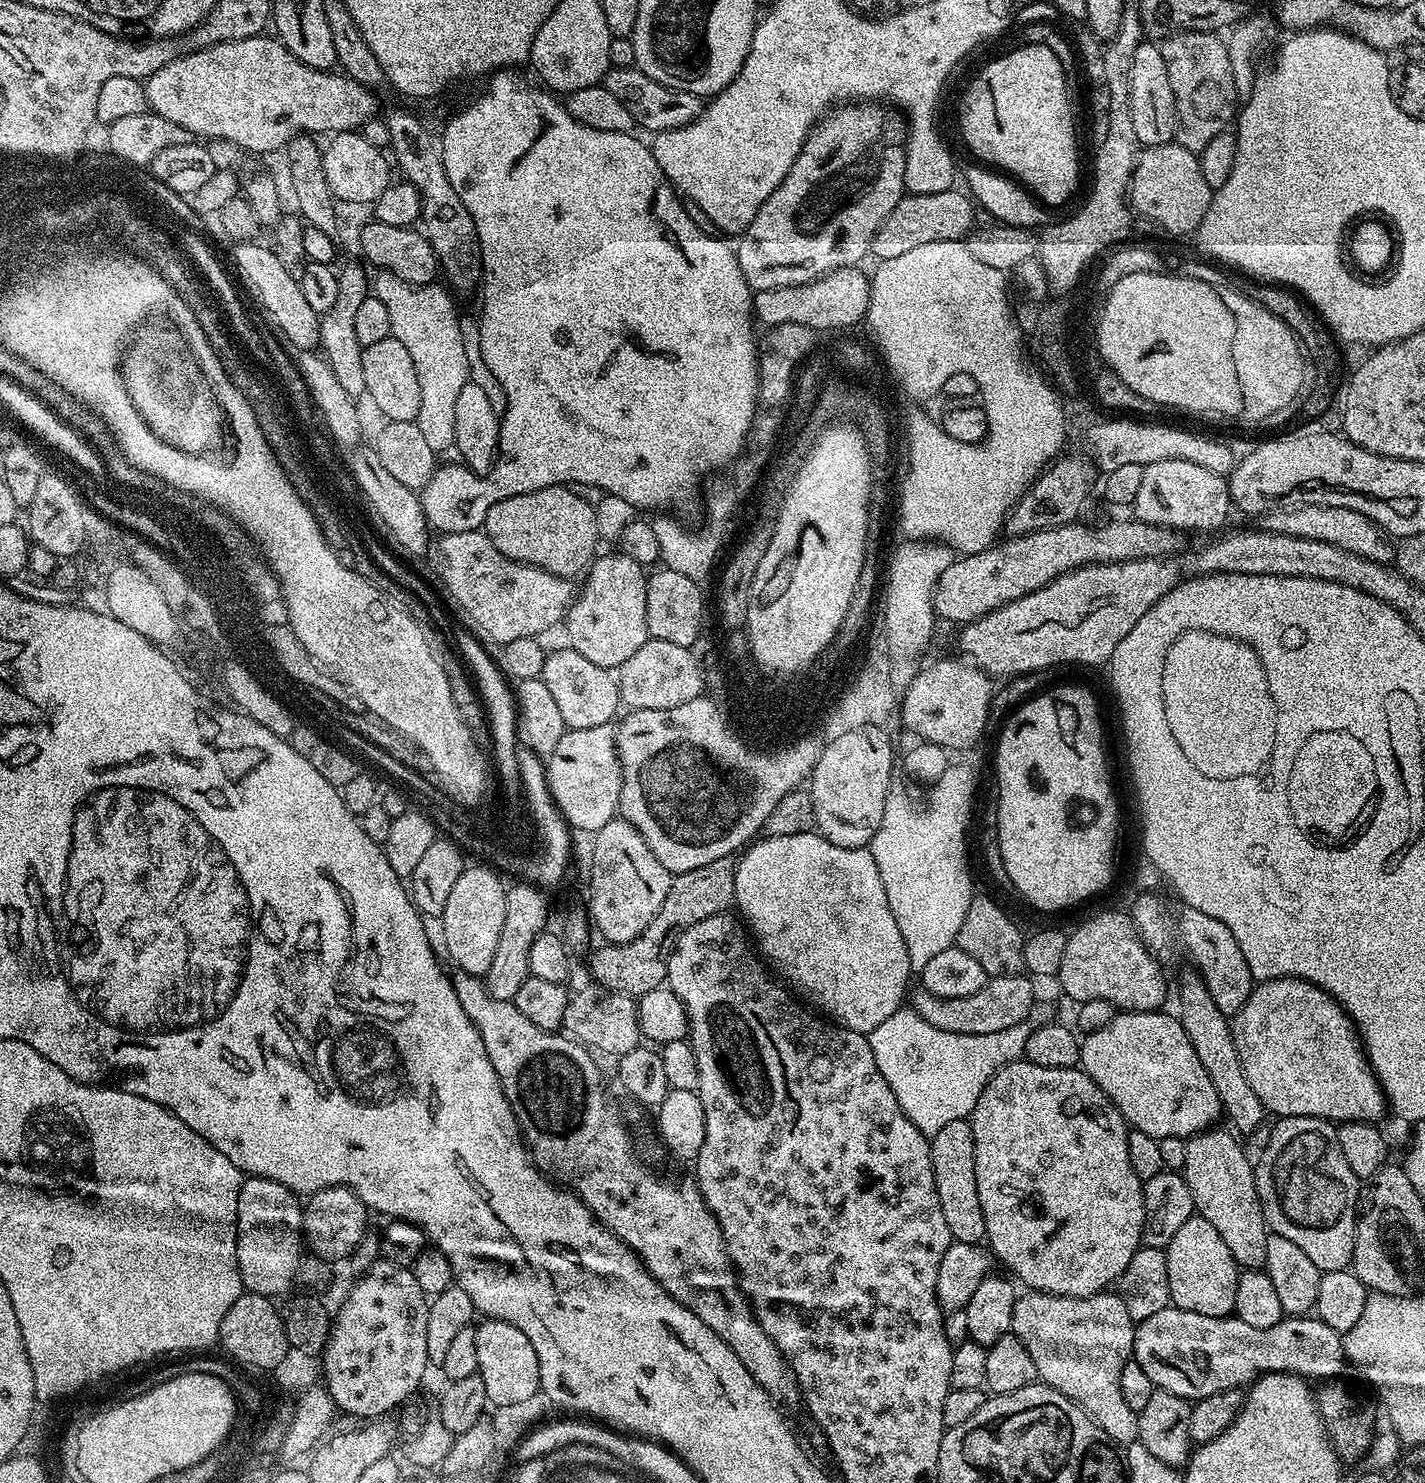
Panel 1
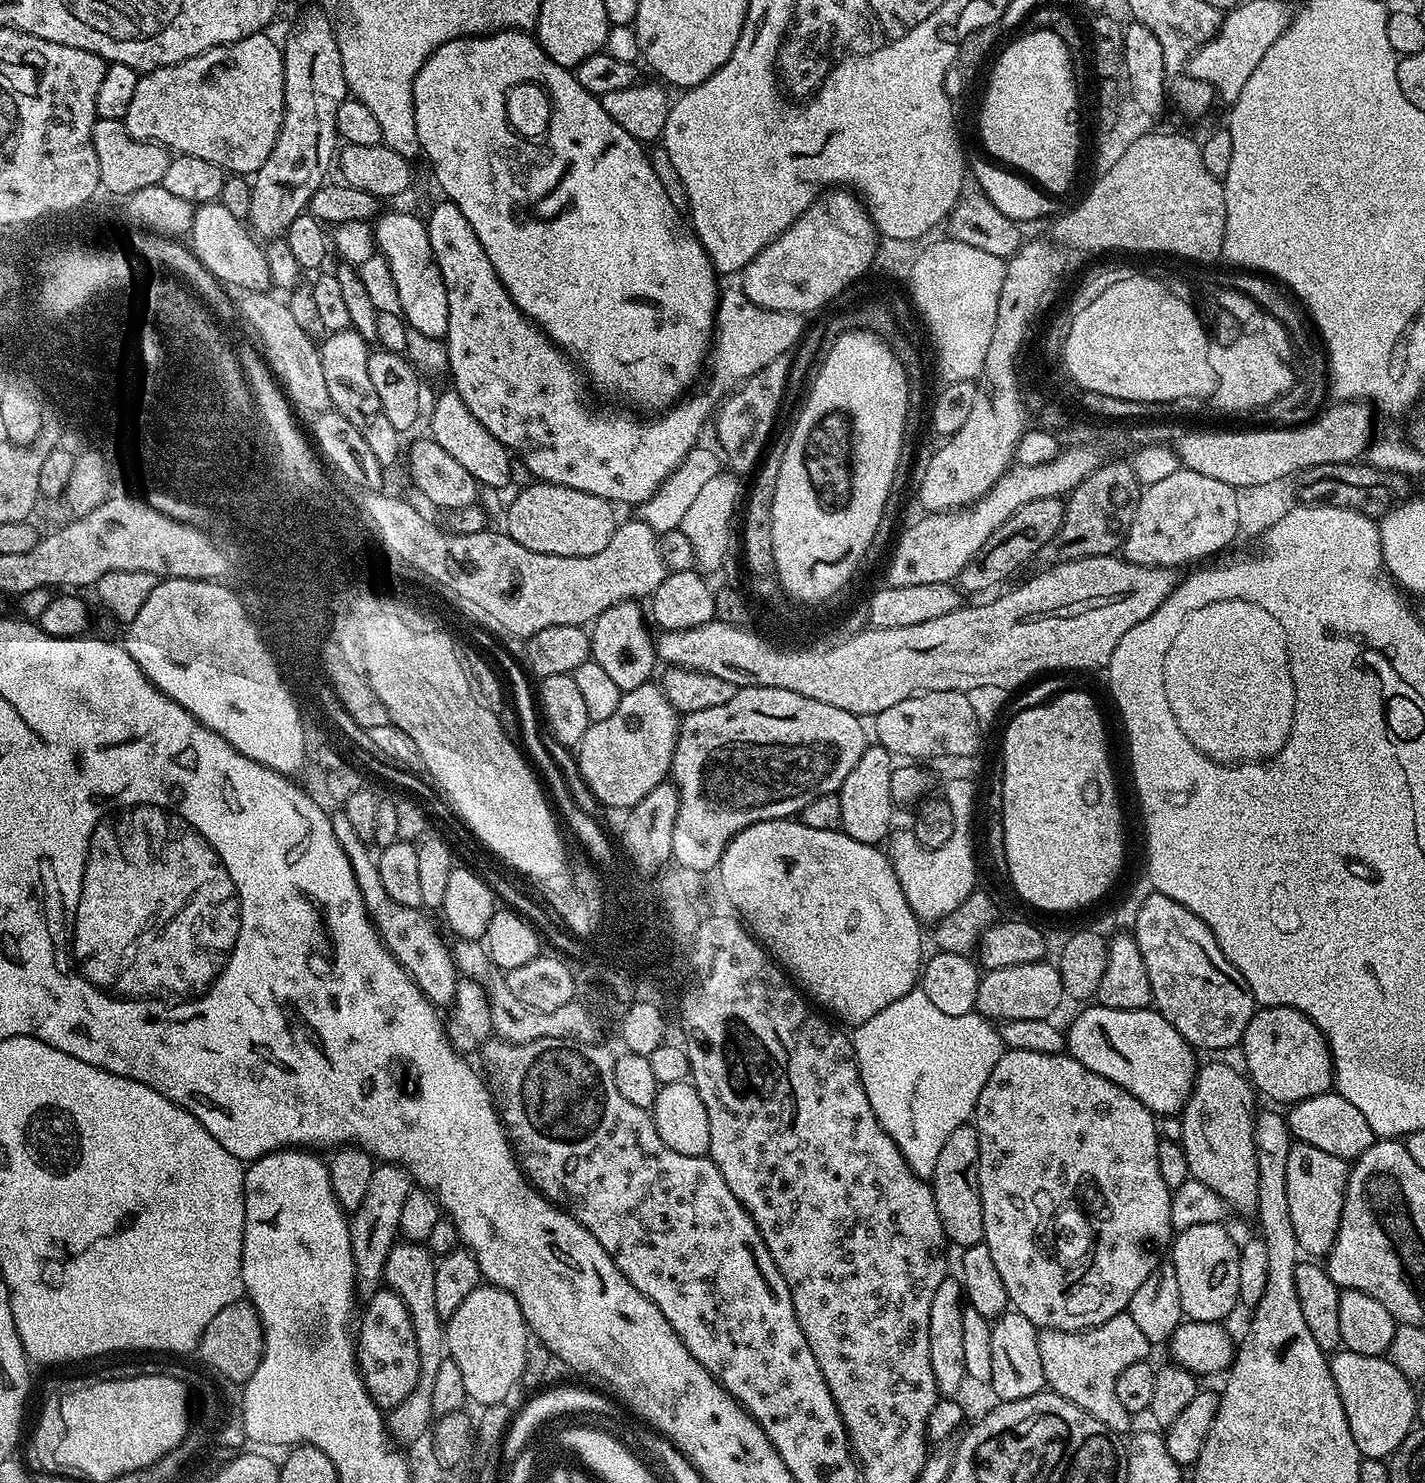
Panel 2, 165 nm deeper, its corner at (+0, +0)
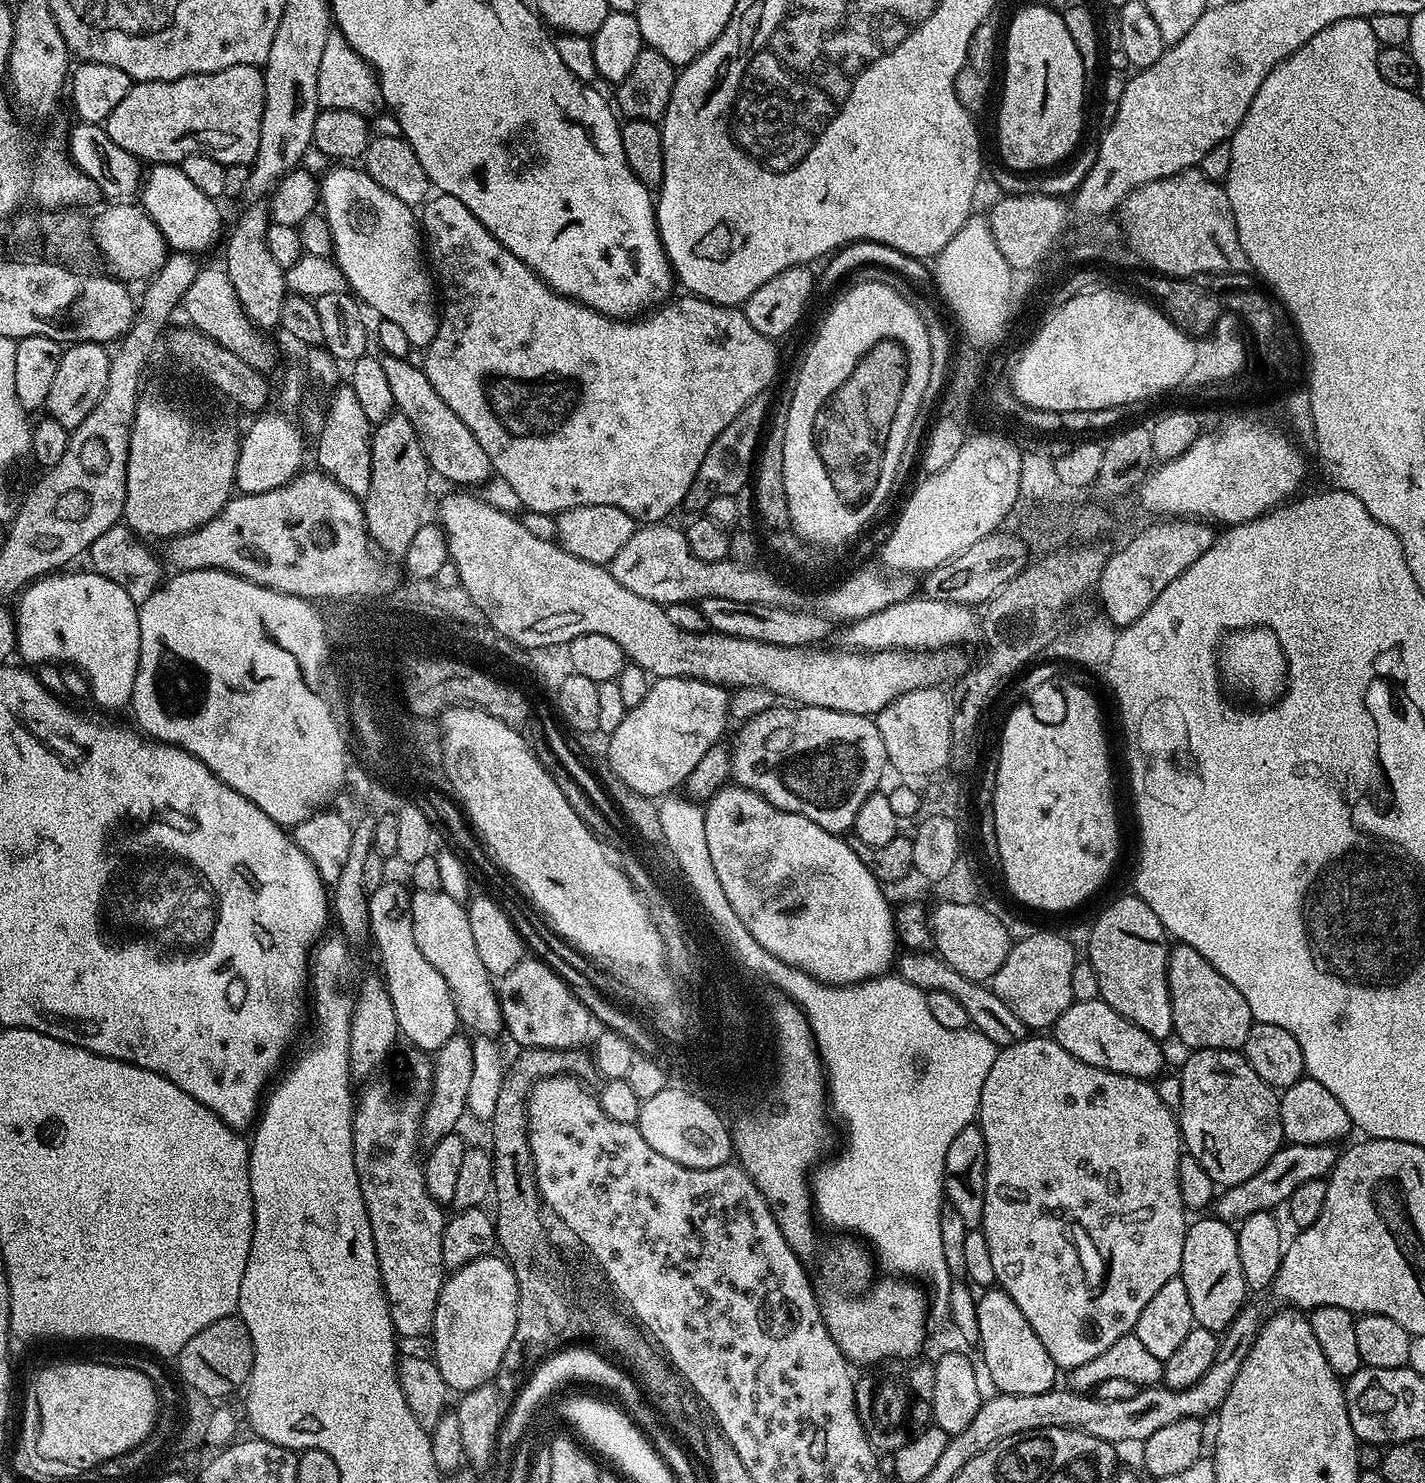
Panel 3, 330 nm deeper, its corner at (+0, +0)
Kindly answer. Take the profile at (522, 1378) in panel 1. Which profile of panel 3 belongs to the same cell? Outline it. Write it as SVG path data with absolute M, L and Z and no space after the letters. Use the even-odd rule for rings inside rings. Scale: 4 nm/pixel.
M503 1255L474 1258L474 1262L455 1269L440 1291L430 1333L436 1347L434 1359L449 1390L463 1394L495 1381L517 1322L518 1282Z

